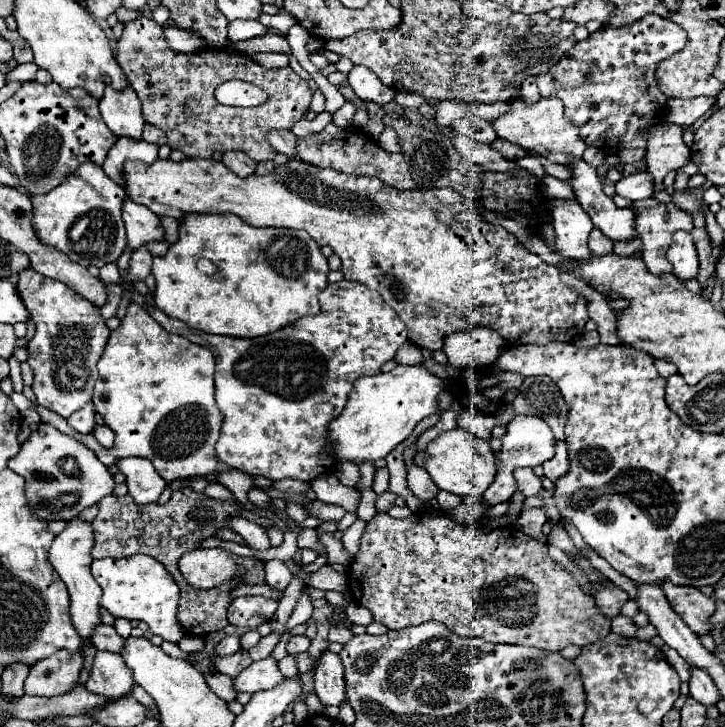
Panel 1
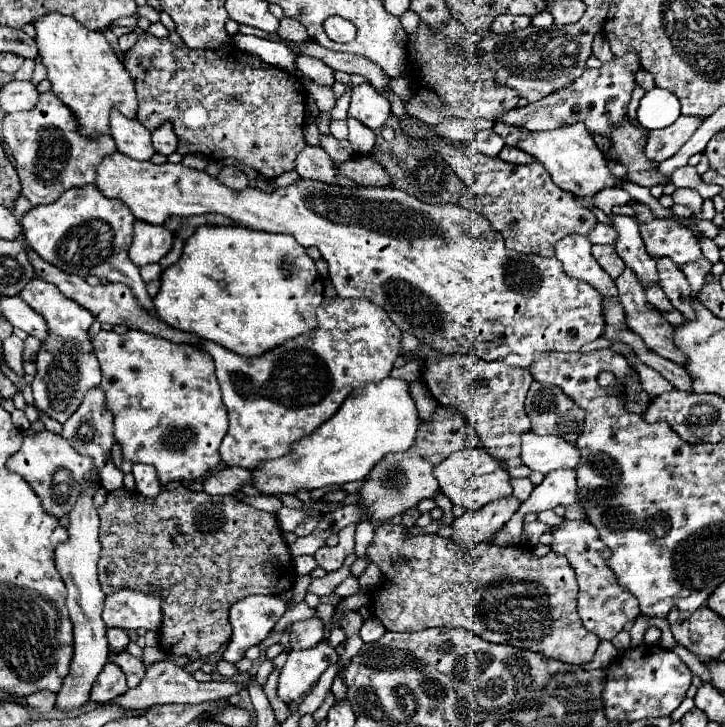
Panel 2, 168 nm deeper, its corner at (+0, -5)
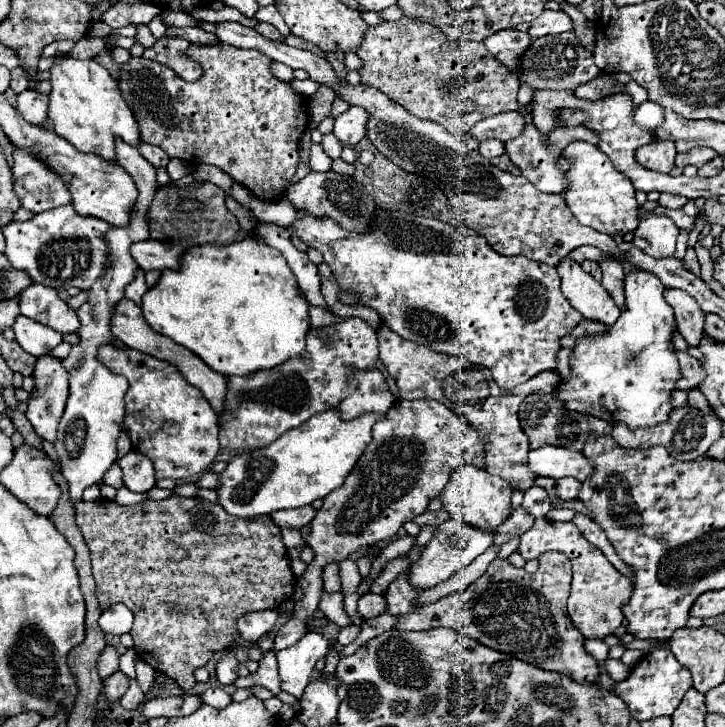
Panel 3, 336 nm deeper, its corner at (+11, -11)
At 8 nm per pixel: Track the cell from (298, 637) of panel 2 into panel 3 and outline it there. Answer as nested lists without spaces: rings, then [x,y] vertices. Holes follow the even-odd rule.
[[[398,400],[390,412],[378,420],[372,428],[372,442],[366,446],[364,454],[356,462],[354,472],[346,478],[344,486],[330,492],[324,498],[324,506],[318,510],[318,514],[312,520],[312,532],[308,536],[308,546],[316,552],[314,562],[308,566],[308,570],[300,576],[300,586],[304,590],[304,596],[300,602],[296,602],[296,608],[292,616],[280,626],[280,630],[274,636],[274,650],[284,650],[294,646],[306,632],[308,632],[308,620],[312,616],[312,610],[318,608],[320,602],[320,590],[322,590],[322,566],[328,562],[340,562],[348,558],[348,554],[356,552],[360,546],[372,546],[380,540],[386,540],[398,532],[398,528],[412,520],[414,516],[426,512],[426,506],[430,500],[440,496],[444,486],[448,484],[450,472],[464,466],[474,464],[478,468],[484,468],[484,444],[480,444],[478,432],[464,420],[462,416],[456,416],[450,408],[446,408],[440,402],[434,400]]]

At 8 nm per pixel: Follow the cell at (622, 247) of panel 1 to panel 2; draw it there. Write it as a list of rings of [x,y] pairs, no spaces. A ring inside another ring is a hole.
[[[625,268],[623,274],[615,280],[615,284],[617,284],[617,288],[619,288],[619,298],[621,298],[621,304],[623,304],[623,308],[625,308],[625,322],[627,322],[627,326],[629,326],[633,332],[637,332],[653,352],[657,352],[659,356],[663,356],[663,358],[667,358],[667,360],[679,364],[679,366],[685,366],[687,356],[685,356],[685,354],[675,346],[675,342],[673,342],[673,326],[655,310],[653,304],[647,302],[645,290],[643,290],[643,286],[639,284],[635,272],[629,270],[629,268]]]

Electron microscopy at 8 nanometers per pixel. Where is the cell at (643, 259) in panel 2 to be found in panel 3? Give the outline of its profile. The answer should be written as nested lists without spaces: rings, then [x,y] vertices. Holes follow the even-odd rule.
[[[646,270],[628,272],[624,276],[624,288],[626,288],[626,312],[620,314],[616,324],[608,326],[606,336],[584,338],[574,346],[574,354],[570,358],[572,376],[564,380],[560,390],[556,390],[556,398],[562,400],[568,410],[592,414],[612,424],[624,422],[628,428],[654,426],[658,422],[668,420],[668,414],[672,410],[670,392],[676,388],[676,380],[680,376],[676,356],[672,356],[674,346],[670,342],[676,322],[672,316],[672,308],[662,296],[664,286],[650,272]]]

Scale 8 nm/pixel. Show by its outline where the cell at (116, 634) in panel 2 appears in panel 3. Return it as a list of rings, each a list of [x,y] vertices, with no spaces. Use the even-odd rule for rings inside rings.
[[[106,646],[102,652],[100,652],[100,658],[98,658],[98,674],[100,678],[106,678],[110,676],[112,672],[118,670],[118,650],[114,646]]]

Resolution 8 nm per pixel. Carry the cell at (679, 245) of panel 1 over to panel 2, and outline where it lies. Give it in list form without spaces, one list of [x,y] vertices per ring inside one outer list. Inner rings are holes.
[[[653,218],[639,226],[647,252],[653,258],[671,256],[675,264],[685,264],[701,256],[701,248],[693,232],[675,220]]]

